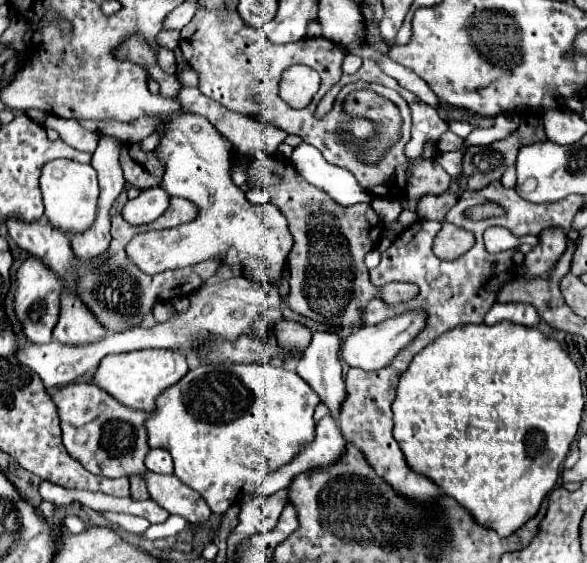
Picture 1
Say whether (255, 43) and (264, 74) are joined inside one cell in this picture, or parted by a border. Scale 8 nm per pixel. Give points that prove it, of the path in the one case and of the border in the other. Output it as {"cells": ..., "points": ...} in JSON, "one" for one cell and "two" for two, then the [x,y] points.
{"cells":"one","points":[[255,59]]}

